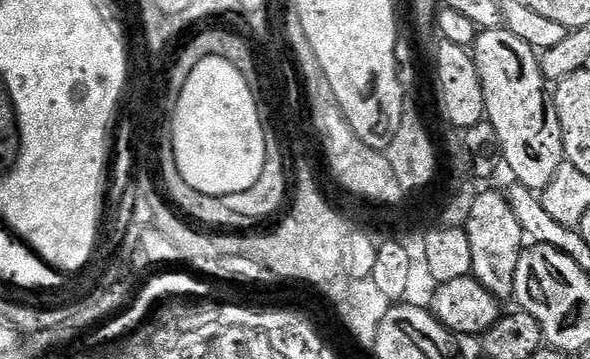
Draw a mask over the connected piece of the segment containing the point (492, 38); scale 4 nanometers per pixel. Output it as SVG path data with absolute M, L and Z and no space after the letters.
M502 25L480 30L475 37L473 54L477 77L481 77L481 89L485 93L485 119L496 130L502 162L506 170L515 174L514 182L541 193L565 160L561 121L557 121L555 101L549 94L540 56L534 47Z

